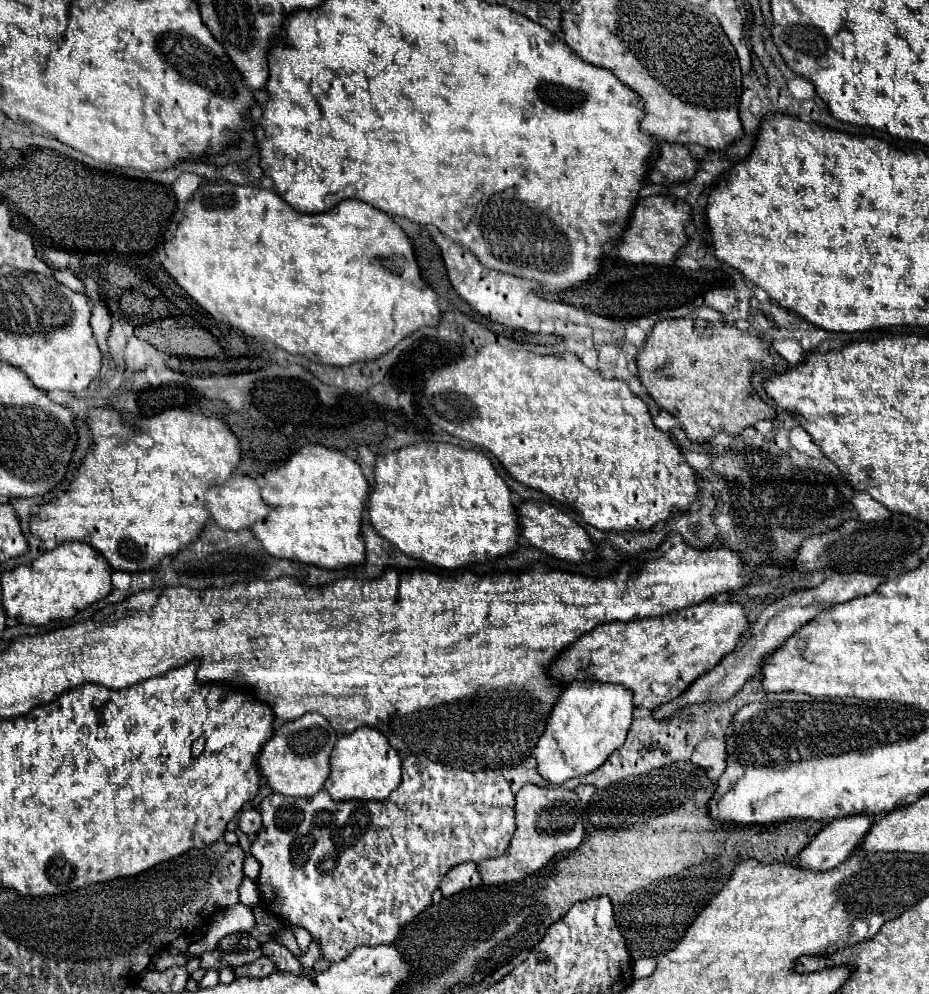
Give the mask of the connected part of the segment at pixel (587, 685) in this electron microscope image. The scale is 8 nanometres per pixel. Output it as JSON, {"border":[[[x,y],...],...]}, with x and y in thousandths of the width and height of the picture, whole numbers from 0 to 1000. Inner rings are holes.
{"border":[[[622,684],[609,690],[588,722],[588,734],[579,740],[573,757],[579,779],[594,789],[607,789],[614,783],[646,773],[674,744],[674,736],[680,728],[680,714],[680,696],[674,692],[635,684]]]}

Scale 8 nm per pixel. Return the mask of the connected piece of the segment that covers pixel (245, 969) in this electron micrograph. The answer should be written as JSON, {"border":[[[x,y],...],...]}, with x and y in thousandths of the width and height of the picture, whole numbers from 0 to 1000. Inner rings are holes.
{"border":[[[282,962],[273,970],[263,970],[263,972],[252,974],[252,980],[254,982],[267,982],[267,984],[284,984],[284,982],[291,982],[295,976],[297,976],[297,972],[293,970],[293,966]]]}

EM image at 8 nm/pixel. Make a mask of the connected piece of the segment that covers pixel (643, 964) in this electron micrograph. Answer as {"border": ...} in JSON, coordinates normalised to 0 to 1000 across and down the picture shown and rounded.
{"border":[[[685,964],[680,966],[680,982],[682,984],[695,984],[704,978],[706,966],[704,964]]]}

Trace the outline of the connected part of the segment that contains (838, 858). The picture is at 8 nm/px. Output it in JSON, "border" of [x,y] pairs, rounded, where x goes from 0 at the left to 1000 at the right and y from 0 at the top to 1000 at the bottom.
{"border":[[[915,821],[911,825],[891,827],[855,865],[861,875],[893,875],[919,859],[939,831],[936,821]]]}

